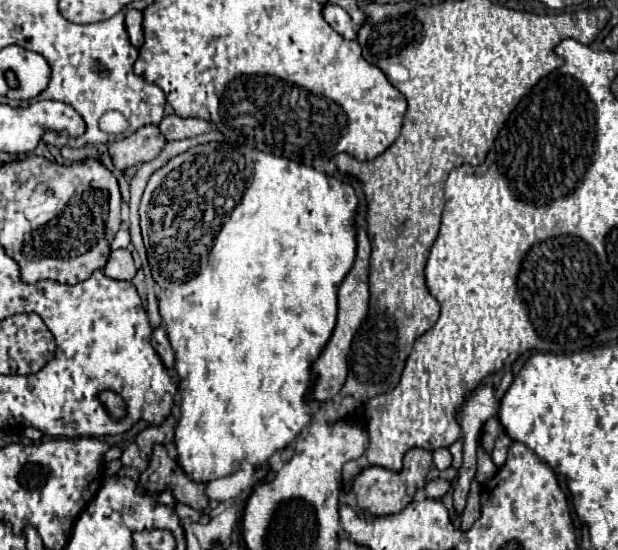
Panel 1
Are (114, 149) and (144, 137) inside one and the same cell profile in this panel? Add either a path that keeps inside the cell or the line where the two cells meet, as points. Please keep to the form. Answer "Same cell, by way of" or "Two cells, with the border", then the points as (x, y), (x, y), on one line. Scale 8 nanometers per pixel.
Same cell, by way of (130, 149)

